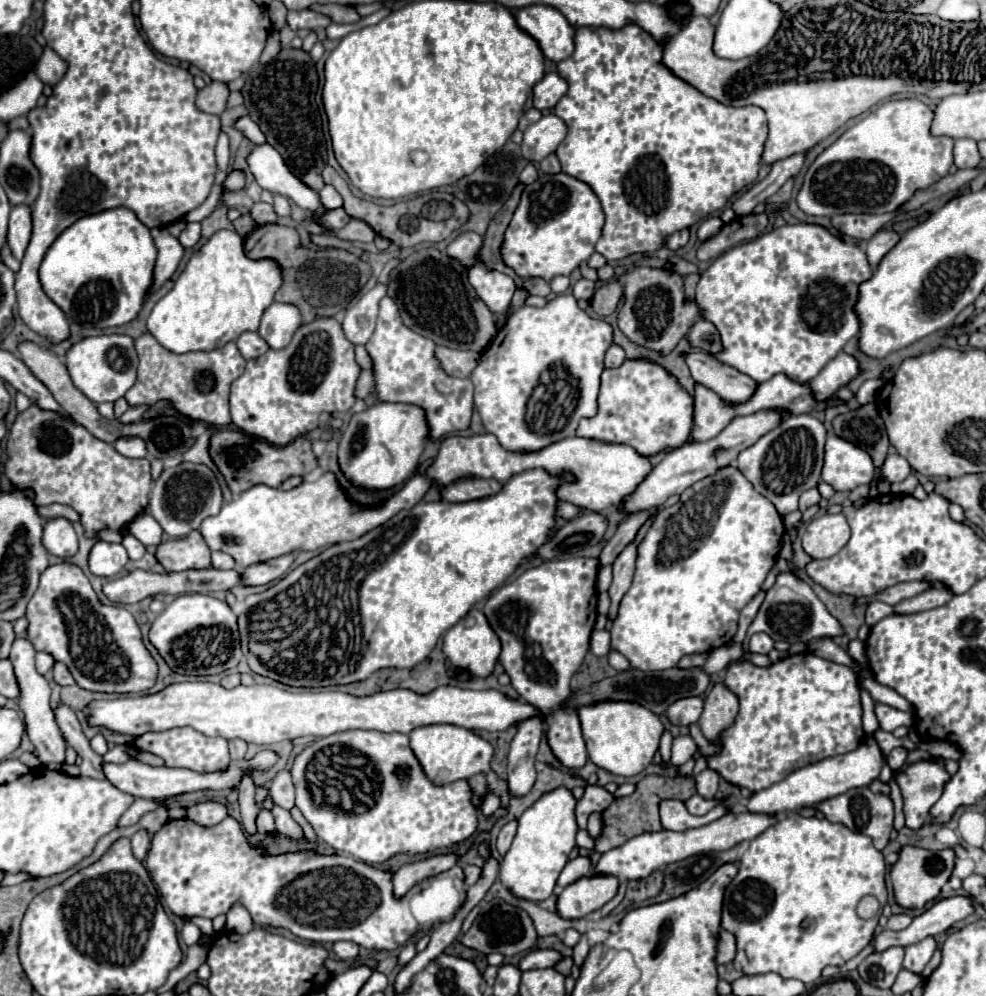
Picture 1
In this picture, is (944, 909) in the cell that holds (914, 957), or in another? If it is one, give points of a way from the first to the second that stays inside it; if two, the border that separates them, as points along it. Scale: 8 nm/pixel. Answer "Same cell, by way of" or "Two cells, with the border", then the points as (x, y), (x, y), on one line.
Two cells, with the border (905, 949), (907, 946), (911, 946), (911, 944), (916, 944), (917, 942), (921, 942), (921, 940), (924, 940), (925, 938), (935, 937)

